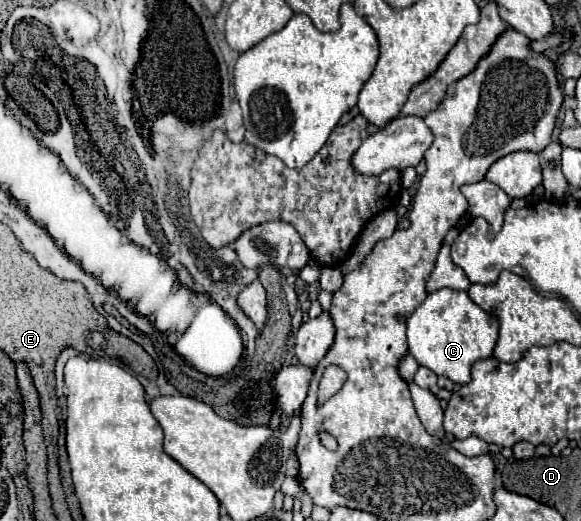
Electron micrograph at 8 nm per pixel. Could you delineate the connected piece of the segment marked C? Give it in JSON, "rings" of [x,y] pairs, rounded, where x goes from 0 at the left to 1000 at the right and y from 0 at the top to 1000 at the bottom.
{"rings":[[[757,553],[740,560],[733,576],[716,591],[716,599],[702,614],[702,672],[716,687],[723,702],[740,706],[754,722],[775,726],[781,737],[806,737],[809,733],[809,706],[823,691],[836,691],[847,683],[850,664],[857,653],[857,614],[833,599],[823,583],[816,583],[799,557]]]}

